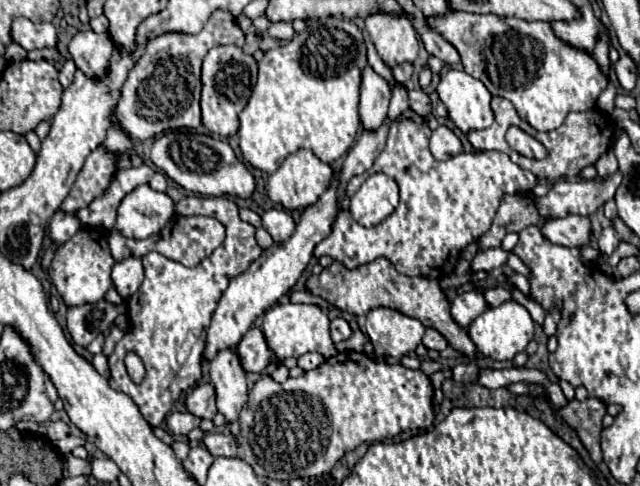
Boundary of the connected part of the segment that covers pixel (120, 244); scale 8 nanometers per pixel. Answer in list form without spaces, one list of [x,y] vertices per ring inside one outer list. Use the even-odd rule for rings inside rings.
[[[176,215],[172,221],[168,221],[168,225],[162,231],[158,231],[156,235],[150,235],[146,239],[128,239],[128,237],[120,235],[118,231],[112,231],[108,245],[110,245],[112,257],[116,261],[126,259],[128,255],[144,257],[148,251],[158,251],[172,261],[178,261],[186,267],[194,267],[202,259],[206,259],[216,247],[220,247],[222,241],[224,241],[224,225],[218,219],[212,219],[212,217],[178,217]]]

